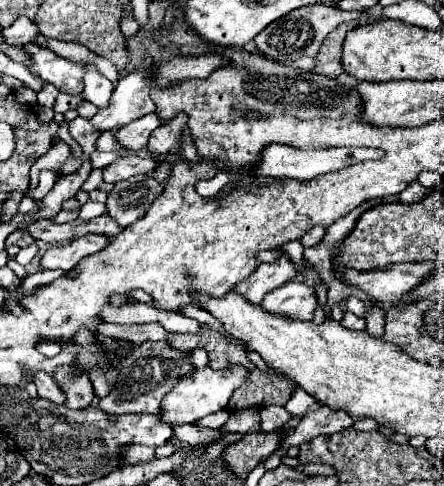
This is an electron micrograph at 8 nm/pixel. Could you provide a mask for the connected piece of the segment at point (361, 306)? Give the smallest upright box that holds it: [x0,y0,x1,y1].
[347,296,367,317]

